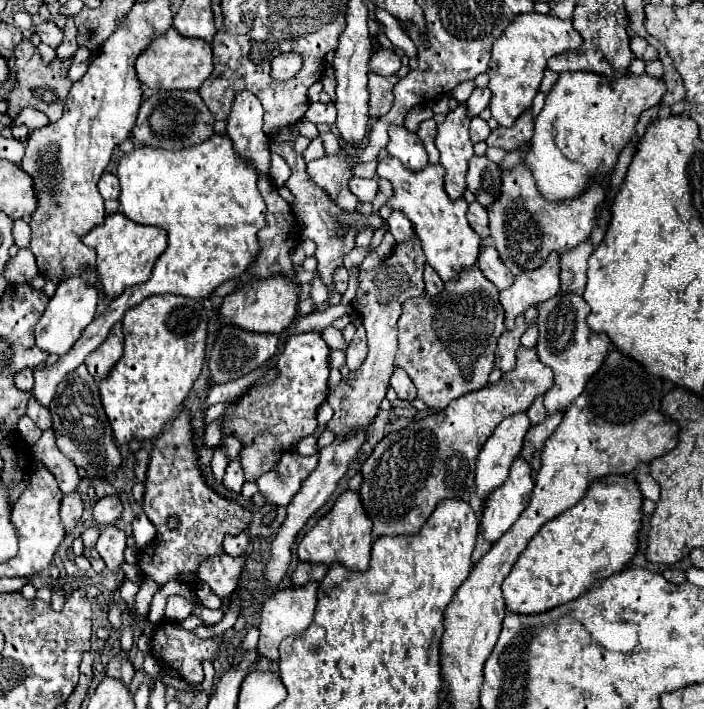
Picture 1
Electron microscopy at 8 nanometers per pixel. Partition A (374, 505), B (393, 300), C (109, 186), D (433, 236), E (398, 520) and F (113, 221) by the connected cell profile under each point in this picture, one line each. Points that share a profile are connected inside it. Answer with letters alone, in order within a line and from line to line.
A E
B
C
D
F

